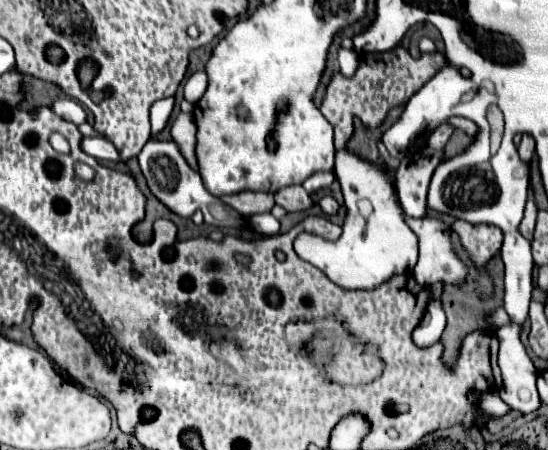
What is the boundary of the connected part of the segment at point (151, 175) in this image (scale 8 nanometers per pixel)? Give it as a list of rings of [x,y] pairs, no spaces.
[[[148,140],[146,146],[142,148],[142,152],[138,154],[138,162],[142,168],[142,174],[152,190],[152,194],[164,204],[168,206],[172,212],[176,212],[178,216],[190,218],[196,210],[200,210],[204,214],[204,222],[210,226],[218,226],[218,228],[228,228],[228,226],[236,226],[242,222],[242,216],[238,212],[234,212],[232,208],[228,210],[226,204],[212,196],[204,184],[198,172],[194,172],[188,162],[184,160],[184,156],[180,154],[180,148],[170,140],[170,142],[160,142],[160,140]]]

